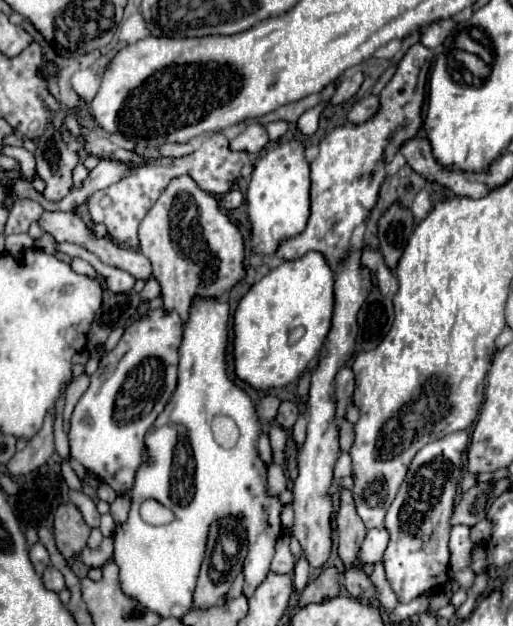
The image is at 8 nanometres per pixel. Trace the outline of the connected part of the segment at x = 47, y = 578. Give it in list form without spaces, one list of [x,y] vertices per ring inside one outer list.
[[[52,565],[42,573],[42,581],[44,581],[44,587],[54,591],[54,593],[60,593],[66,585],[64,585],[64,577],[58,569],[54,569]]]

